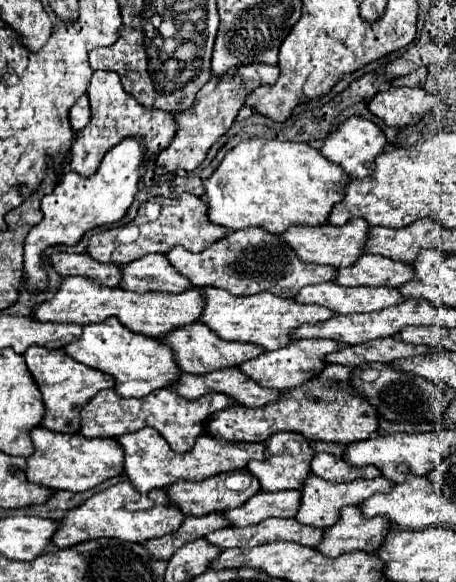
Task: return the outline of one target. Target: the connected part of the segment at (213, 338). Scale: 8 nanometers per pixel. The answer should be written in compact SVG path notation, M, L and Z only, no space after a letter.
M194 322L190 326L176 328L170 334L166 334L166 338L162 338L162 342L170 344L170 348L174 350L174 356L176 356L176 362L178 362L180 370L188 372L188 374L204 374L204 372L208 374L208 372L222 370L222 368L236 368L242 362L252 360L252 358L256 358L256 356L260 356L260 354L266 352L264 348L260 348L256 344L222 340L216 334L212 334L208 330L208 326L204 326L202 322Z

